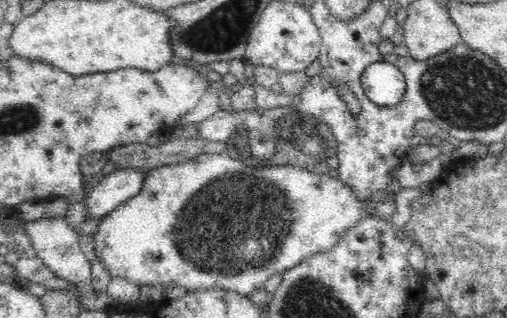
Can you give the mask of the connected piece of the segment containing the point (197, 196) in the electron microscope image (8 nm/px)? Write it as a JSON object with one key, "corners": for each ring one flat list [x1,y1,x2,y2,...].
{"corners":[[203,153,197,155,197,158,193,160,183,162,183,164,159,166,147,171,140,193,122,202,99,221,98,231,94,234,94,253,96,259,103,262,111,278,126,278,140,287,160,284,166,288,172,284,172,286,186,288,187,292,223,288,224,290,232,290,241,296,249,296,251,292,262,288,271,276,291,270,303,262,304,258,331,250,331,247,343,238,343,234,349,232,353,226,357,226,365,218,367,218,365,200,357,197,349,185,340,179,336,180,330,174,316,174,291,165,269,167,254,164,245,165,241,160,234,160,225,153]]}

